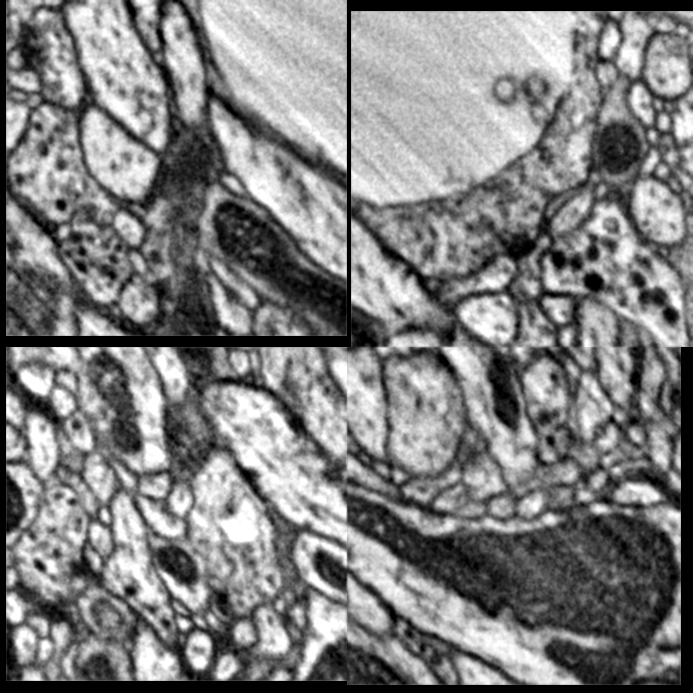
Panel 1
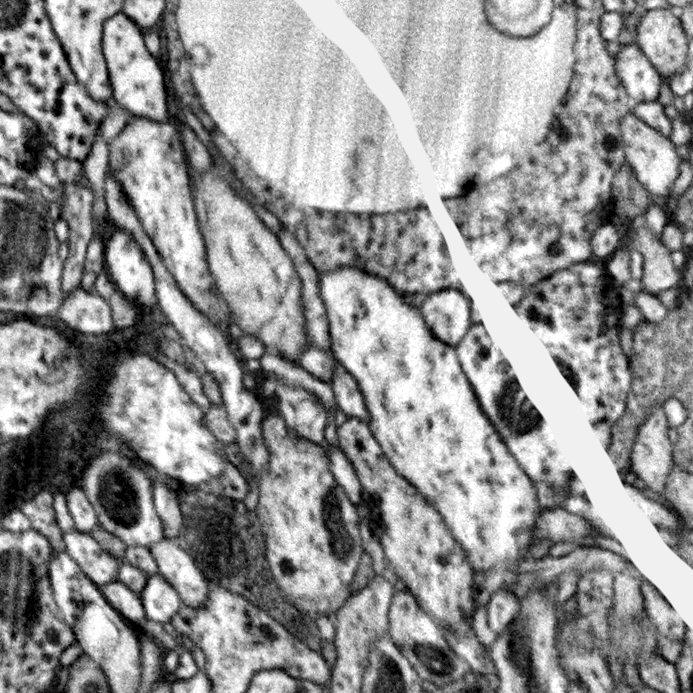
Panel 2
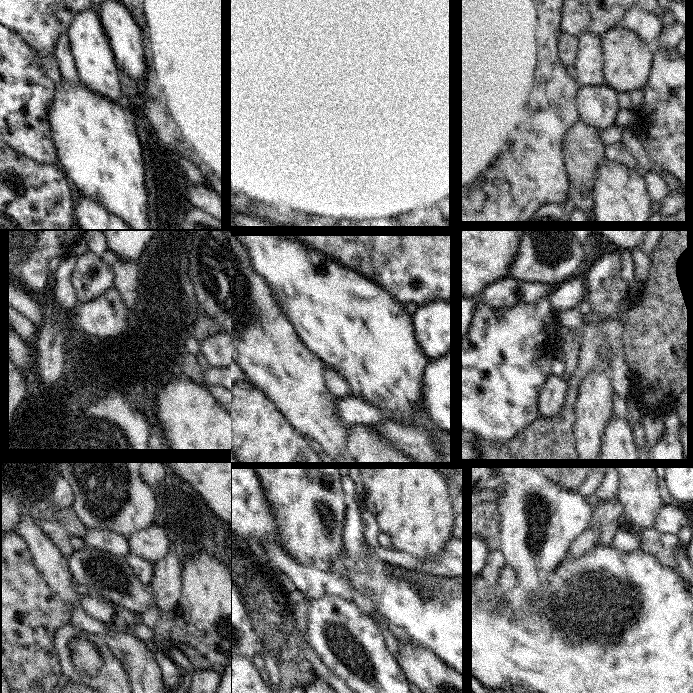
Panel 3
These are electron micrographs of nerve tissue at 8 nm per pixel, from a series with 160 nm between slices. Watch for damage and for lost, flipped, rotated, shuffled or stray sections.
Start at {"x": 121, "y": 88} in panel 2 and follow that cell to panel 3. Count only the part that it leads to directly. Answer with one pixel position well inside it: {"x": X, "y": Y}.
{"x": 98, "y": 69}

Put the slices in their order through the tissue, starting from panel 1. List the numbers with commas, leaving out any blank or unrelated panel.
1, 3, 2

